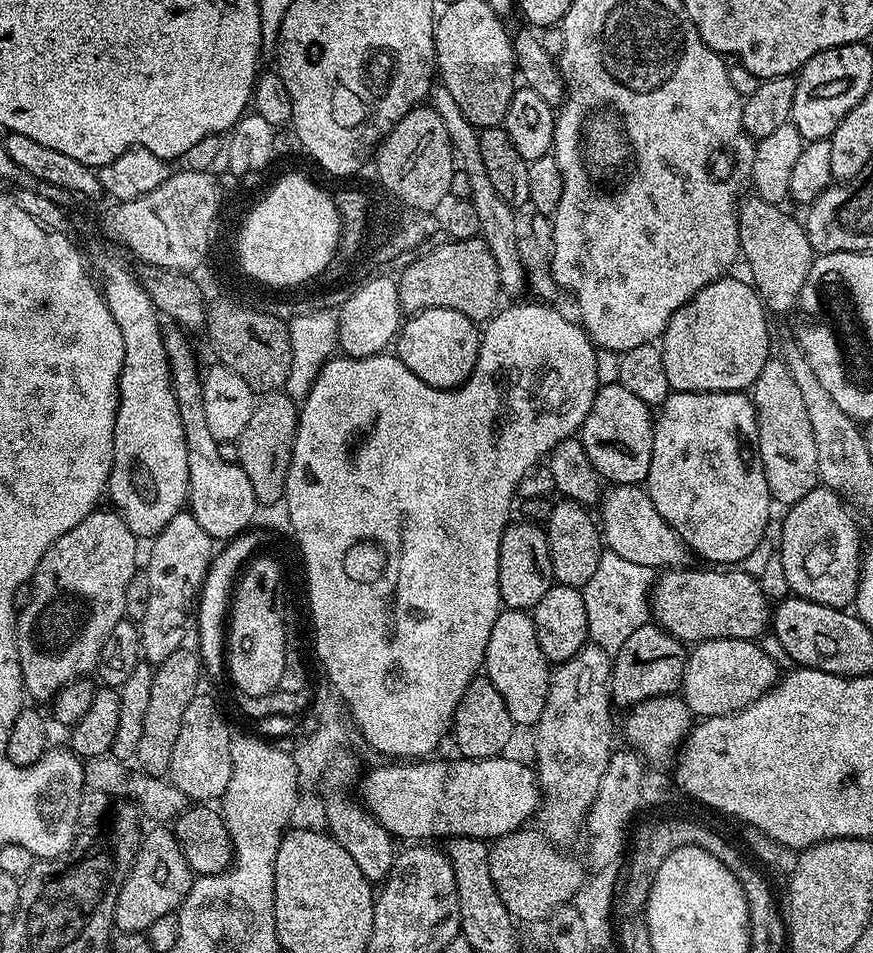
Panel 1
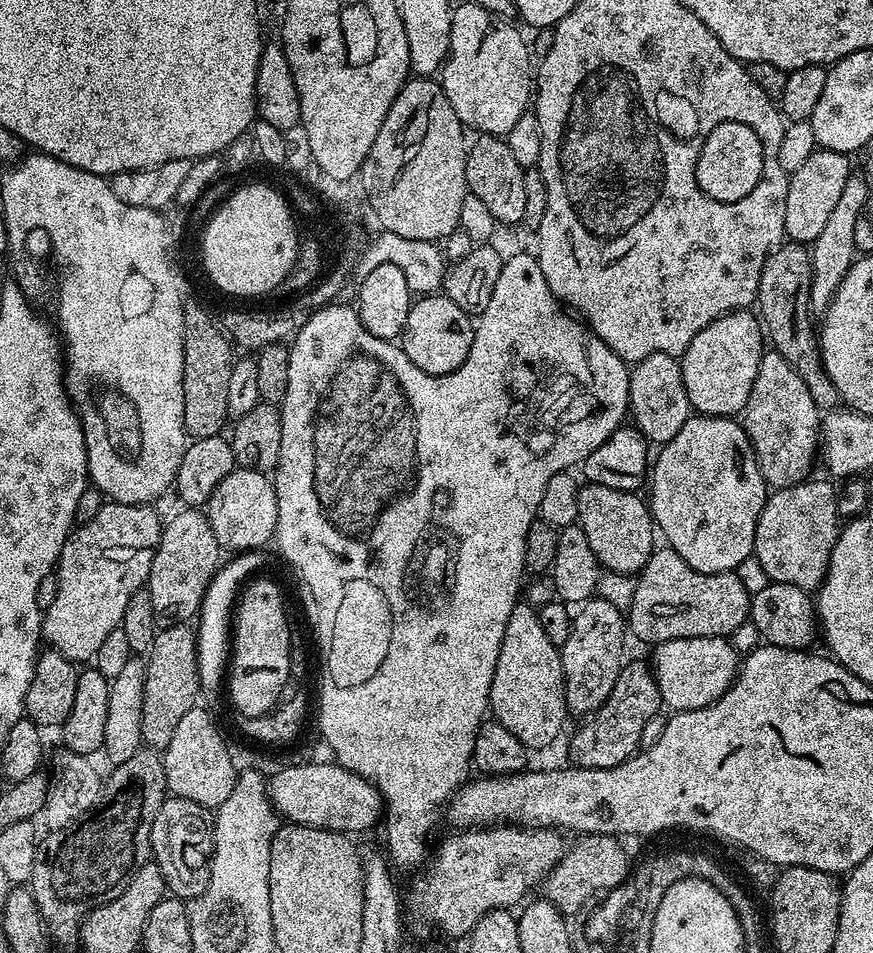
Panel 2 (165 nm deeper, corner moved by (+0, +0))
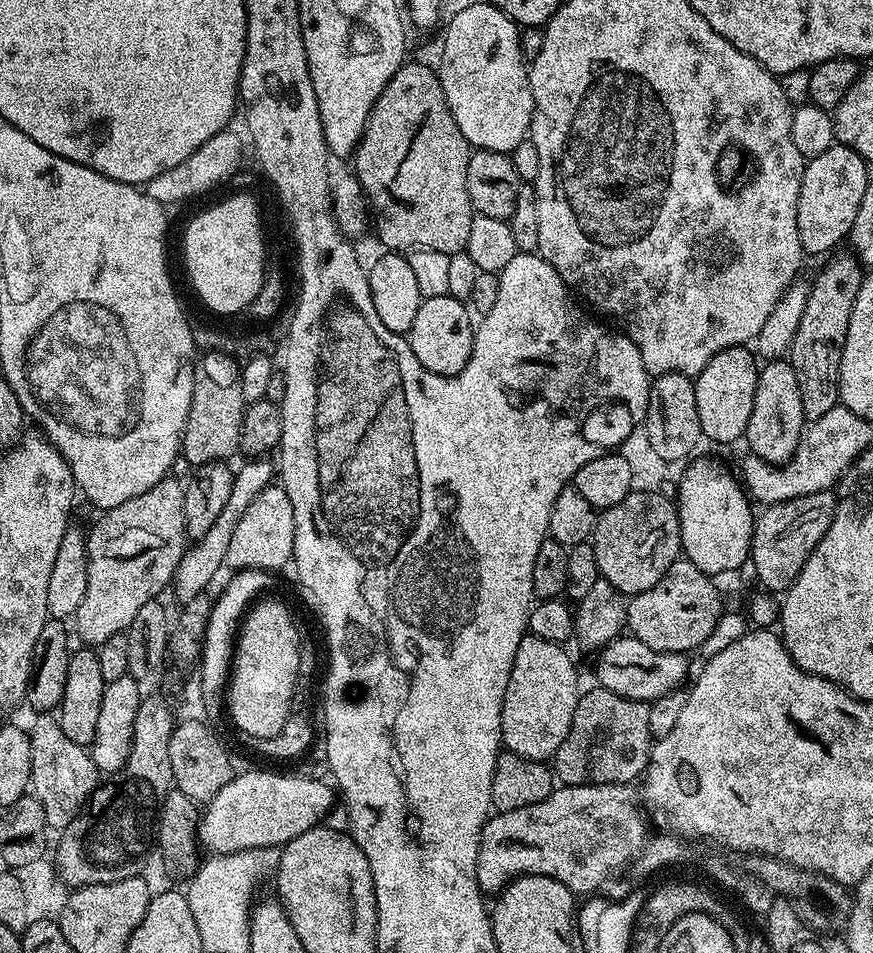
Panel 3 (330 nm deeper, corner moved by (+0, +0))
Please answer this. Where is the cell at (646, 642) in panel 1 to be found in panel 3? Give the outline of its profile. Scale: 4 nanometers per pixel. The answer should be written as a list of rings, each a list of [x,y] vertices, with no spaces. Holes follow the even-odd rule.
[[[599,686],[581,695],[574,710],[574,722],[570,722],[570,734],[558,746],[554,757],[554,776],[561,785],[566,784],[627,784],[639,777],[648,766],[648,755],[652,752],[654,737],[650,730],[648,704],[642,700],[622,698]]]

